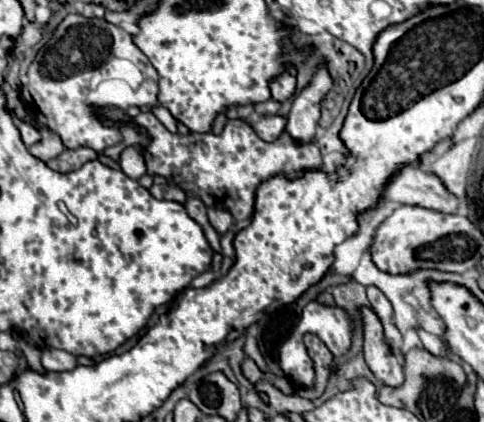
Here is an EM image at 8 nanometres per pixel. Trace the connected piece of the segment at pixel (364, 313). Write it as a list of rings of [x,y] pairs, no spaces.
[[[361,307],[361,323],[363,323],[363,355],[371,369],[371,373],[383,379],[387,385],[401,385],[403,371],[397,357],[389,355],[389,347],[383,341],[383,327],[379,317],[371,307]]]

